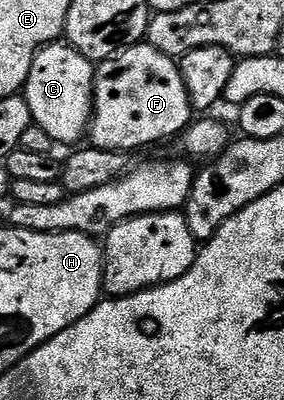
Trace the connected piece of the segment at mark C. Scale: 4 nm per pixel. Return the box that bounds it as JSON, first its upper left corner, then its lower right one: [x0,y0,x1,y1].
[21,41,96,145]

